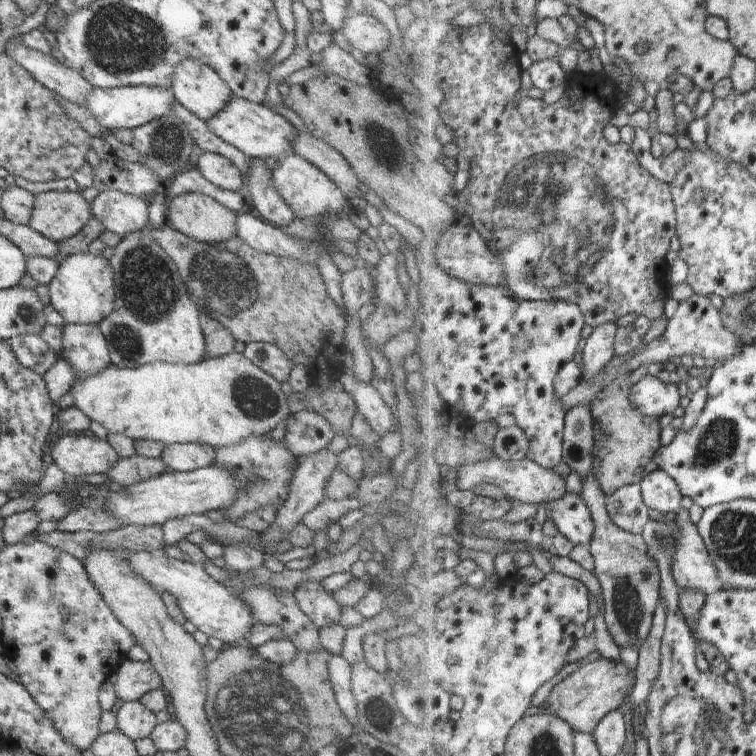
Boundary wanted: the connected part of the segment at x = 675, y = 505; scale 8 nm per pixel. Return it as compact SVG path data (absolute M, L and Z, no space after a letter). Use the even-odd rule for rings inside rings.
M660 468L646 475L642 480L643 495L646 504L654 510L670 514L679 513L682 510L684 493L681 485L669 472Z

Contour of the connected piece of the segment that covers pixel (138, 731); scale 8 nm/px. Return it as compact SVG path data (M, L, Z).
M139 700L124 701L115 715L118 730L133 741L149 737L158 724L155 713Z

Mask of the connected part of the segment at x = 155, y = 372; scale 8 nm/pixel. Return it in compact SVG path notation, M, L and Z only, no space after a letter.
M236 351L219 357L208 357L199 363L191 365L175 365L172 363L148 363L138 368L118 368L116 365L110 365L100 374L90 375L87 377L76 376L71 390L74 397L74 406L78 407L91 421L100 422L108 431L116 431L129 436L132 440L144 439L151 441L160 441L165 445L172 443L198 443L213 446L216 449L220 447L229 447L230 445L240 444L243 440L249 439L251 436L264 436L270 430L274 430L282 420L292 415L289 404L286 402L286 396L282 392L281 384L269 374L266 374L261 368L258 368L251 360L248 360L243 353Z

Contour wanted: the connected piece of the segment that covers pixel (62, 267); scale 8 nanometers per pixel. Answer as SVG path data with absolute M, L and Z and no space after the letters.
M88 252L62 257L58 263L57 275L47 286L52 306L68 324L97 326L114 310L116 295L109 260Z

